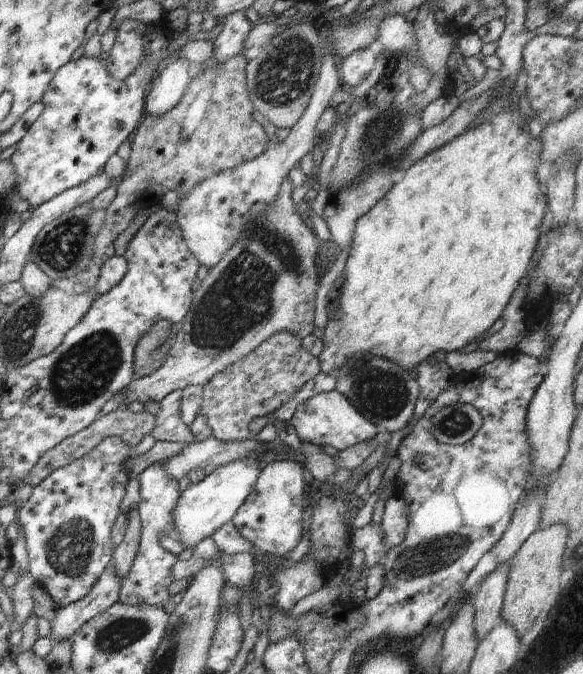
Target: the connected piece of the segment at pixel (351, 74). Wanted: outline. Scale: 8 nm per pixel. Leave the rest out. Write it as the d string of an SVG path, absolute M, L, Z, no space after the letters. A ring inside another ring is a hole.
M366 48L339 62L339 72L346 84L357 87L368 78L375 67L376 53L375 48Z

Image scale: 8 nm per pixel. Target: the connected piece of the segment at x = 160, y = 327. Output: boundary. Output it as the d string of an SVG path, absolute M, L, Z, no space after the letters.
M165 323L156 324L155 329L147 333L136 346L134 371L138 376L146 377L159 370L168 356L164 347L165 333L169 327Z

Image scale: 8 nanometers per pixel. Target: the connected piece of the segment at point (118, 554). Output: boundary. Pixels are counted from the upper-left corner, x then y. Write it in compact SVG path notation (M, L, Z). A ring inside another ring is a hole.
M136 504L126 516L129 520L126 534L122 543L113 550L113 566L117 576L121 580L128 575L133 561L135 560L138 548L139 539L141 538L141 521Z

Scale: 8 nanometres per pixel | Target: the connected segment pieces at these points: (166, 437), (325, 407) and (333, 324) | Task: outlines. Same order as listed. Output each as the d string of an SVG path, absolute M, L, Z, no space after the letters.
M179 389L159 403L160 411L154 416L155 426L151 433L156 441L182 445L194 442L189 426L186 426L181 420L181 398L182 389Z
M335 389L328 393L318 394L297 406L291 421L301 442L314 443L322 448L331 446L339 452L359 443L370 442L377 432L373 424L365 420L364 416L361 416L355 407Z
M508 99L505 102L505 108L493 115L488 121L474 125L455 140L426 154L406 169L404 178L398 184L394 184L384 198L356 222L353 242L351 243L352 249L350 256L348 256L348 262L346 262L345 271L342 274L344 283L340 288L341 296L338 298L339 310L332 319L329 318L322 339L324 350L318 357L321 371L334 376L351 357L372 358L372 356L380 356L380 358L391 360L394 364L399 364L408 372L415 374L419 363L434 361L433 356L436 352L469 349L475 344L476 338L480 338L484 332L490 330L496 320L502 316L513 292L527 276L533 262L532 256L536 250L540 227L543 224L547 208L547 195L542 192L542 184L537 178L538 167L542 163L542 152L543 141L541 136L534 138L530 134L529 124L522 121L518 106L512 106L511 100Z

